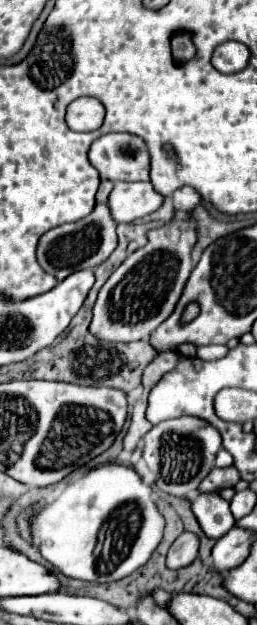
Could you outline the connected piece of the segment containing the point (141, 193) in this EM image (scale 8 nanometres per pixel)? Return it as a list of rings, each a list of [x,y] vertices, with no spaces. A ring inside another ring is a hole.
[[[115,182],[109,194],[109,208],[115,222],[133,222],[155,212],[163,202],[151,182]]]

